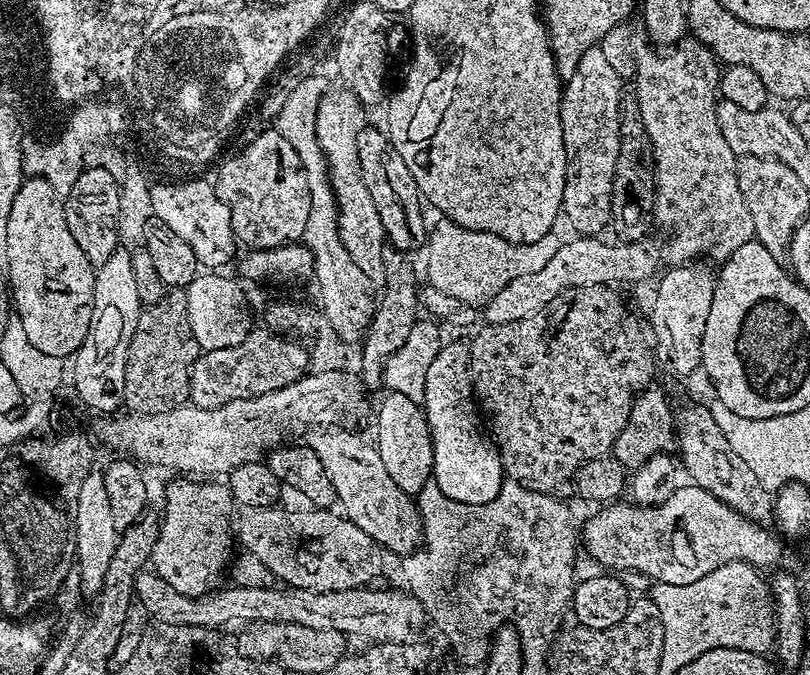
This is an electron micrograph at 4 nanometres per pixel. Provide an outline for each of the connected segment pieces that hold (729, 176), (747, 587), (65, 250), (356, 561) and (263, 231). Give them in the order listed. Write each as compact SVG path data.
M641 51L636 62L634 96L640 101L638 120L644 123L644 132L652 143L652 156L656 159L655 219L672 235L672 252L680 260L696 260L699 256L708 260L736 258L756 238L754 218L750 218L750 206L746 206L742 194L738 157L730 150L726 138L722 138L722 126L716 113L722 92L722 68L715 59L707 59L663 60L652 52Z
M742 563L729 566L716 573L715 576L704 581L699 586L691 588L657 587L656 608L658 619L664 625L666 640L676 640L676 644L684 644L684 652L692 648L692 652L699 652L705 657L709 652L717 649L737 648L740 651L771 653L778 640L778 619L774 607L774 597L766 580L763 580L757 569Z
M28 178L23 181L9 218L9 266L6 269L10 285L10 300L14 312L21 316L27 337L43 354L72 358L85 347L94 321L98 289L94 265L82 254L64 213L65 201L47 184L44 178Z
M277 506L274 508L246 508L239 514L240 516L240 528L238 524L238 540L244 543L243 551L250 555L254 555L271 570L276 576L277 581L281 585L289 588L301 588L302 590L314 590L315 592L328 592L335 594L343 594L345 592L359 592L367 589L380 575L384 572L384 556L386 557L385 549L381 548L379 544L374 542L374 538L370 538L370 534L365 534L362 530L358 530L358 526L354 526L354 522L350 522L347 516L343 514L337 514L337 516L331 516L333 513L328 510L308 510L312 512L287 512L284 506Z
M264 132L249 148L230 157L214 179L214 187L230 210L232 229L245 249L285 248L303 241L312 209L308 175L298 150L280 132Z

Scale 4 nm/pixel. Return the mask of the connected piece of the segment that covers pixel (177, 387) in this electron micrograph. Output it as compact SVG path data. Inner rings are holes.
M169 299L167 302L152 306L143 313L140 320L140 328L133 338L132 352L129 355L129 364L126 366L125 398L124 404L127 411L142 416L154 416L166 414L176 408L183 408L189 403L192 391L192 368L196 365L196 359L202 354L198 346L198 338L194 338L194 326L188 313L187 303Z

